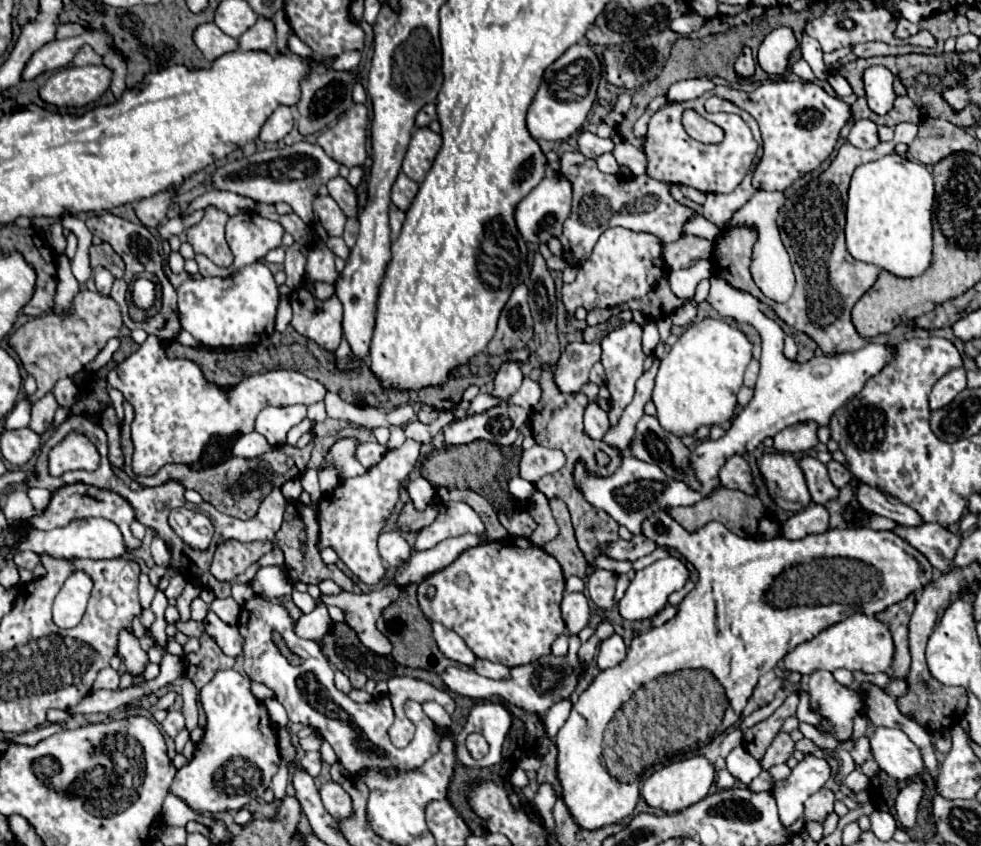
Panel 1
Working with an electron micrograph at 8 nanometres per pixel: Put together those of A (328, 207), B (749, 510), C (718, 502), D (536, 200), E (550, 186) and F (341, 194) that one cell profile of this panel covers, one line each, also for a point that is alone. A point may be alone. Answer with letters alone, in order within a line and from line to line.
A
B C
D E
F

